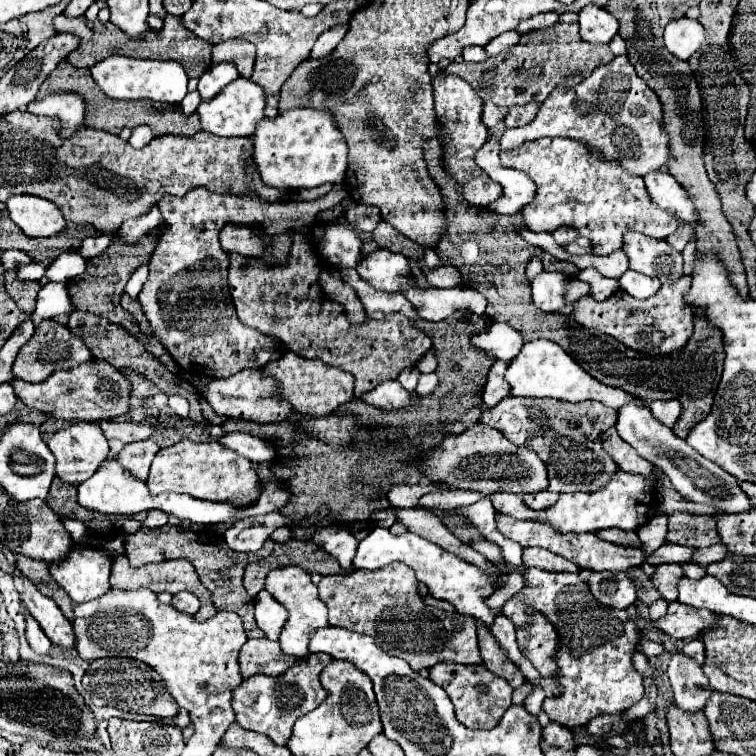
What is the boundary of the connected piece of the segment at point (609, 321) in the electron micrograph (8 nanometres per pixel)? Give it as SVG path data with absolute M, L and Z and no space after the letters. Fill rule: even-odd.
M682 276L676 282L662 284L660 290L648 300L636 300L622 290L616 292L606 302L596 302L590 296L584 296L574 304L572 318L580 326L612 336L614 340L622 342L624 346L636 352L644 352L650 356L678 352L680 348L688 344L694 332L694 314L692 314L692 308L688 308L684 300L684 294L688 292L690 282L692 282L690 276Z

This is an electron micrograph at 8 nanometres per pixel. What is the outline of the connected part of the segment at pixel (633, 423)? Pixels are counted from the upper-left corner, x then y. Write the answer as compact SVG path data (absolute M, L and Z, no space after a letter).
M628 402L626 406L622 406L618 410L616 430L618 430L620 438L624 438L624 442L628 442L642 458L646 458L648 462L652 462L656 468L660 468L666 474L670 478L670 482L674 484L674 488L686 500L710 504L710 506L716 506L718 512L728 512L728 514L730 512L744 512L744 510L752 508L748 496L736 484L736 478L732 478L728 472L718 468L714 462L700 456L694 448L690 448L686 444L686 440L678 438L672 432L672 428L654 420L648 406L642 406L636 402Z

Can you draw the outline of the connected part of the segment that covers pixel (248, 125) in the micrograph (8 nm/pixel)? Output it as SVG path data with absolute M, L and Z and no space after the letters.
M246 80L246 86L232 86L222 92L222 104L226 112L222 112L220 128L212 128L212 134L216 136L252 136L256 122L264 116L264 92L258 84Z

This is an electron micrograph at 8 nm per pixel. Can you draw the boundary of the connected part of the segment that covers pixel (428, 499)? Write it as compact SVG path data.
M438 490L424 494L420 498L422 508L440 508L440 510L454 510L460 506L470 506L474 502L482 500L482 494L478 492L466 492L466 490Z

